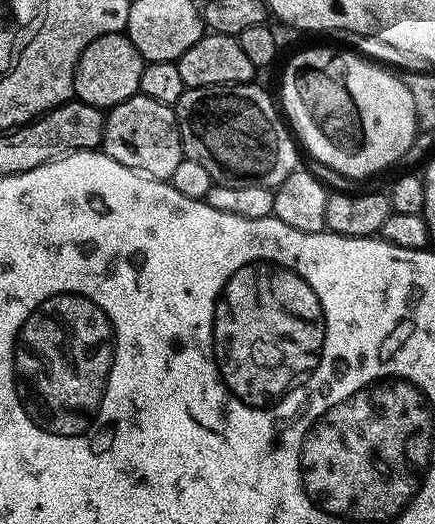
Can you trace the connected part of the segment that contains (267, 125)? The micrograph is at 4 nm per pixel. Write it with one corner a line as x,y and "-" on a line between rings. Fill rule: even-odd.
257,82
249,83
225,83
224,85
204,85
203,87
187,87
186,92
182,94
176,104
176,114
178,116
178,128
180,129
180,137
183,141
190,140
196,143
202,152
208,153
220,166
226,171
232,171
236,175
243,175
241,178
246,181
257,181
263,187
271,189
278,186
279,183
285,181
293,171
299,170
298,151
300,155
300,147
296,142
295,136
292,134
291,128
288,126
287,120
280,114
279,104
265,91
262,87
257,87

